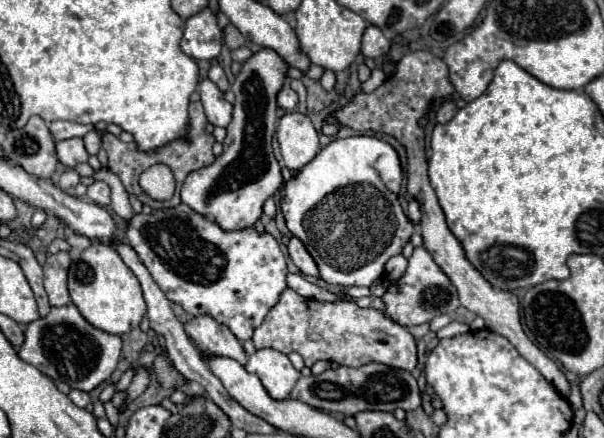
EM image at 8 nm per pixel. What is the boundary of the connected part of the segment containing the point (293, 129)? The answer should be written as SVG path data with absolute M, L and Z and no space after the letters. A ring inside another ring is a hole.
M287 112L279 120L277 140L283 162L289 170L301 170L319 152L319 136L307 114Z

